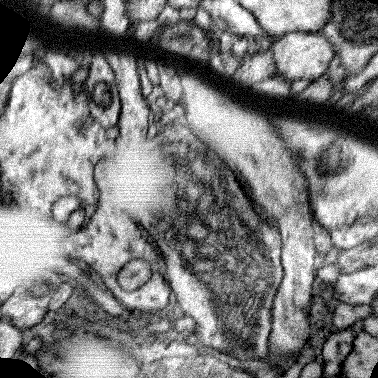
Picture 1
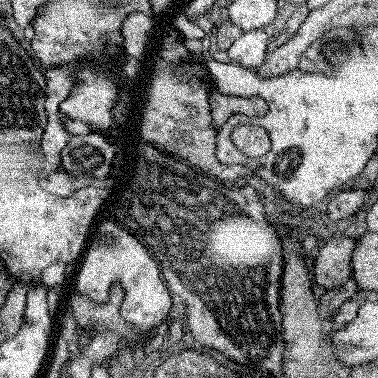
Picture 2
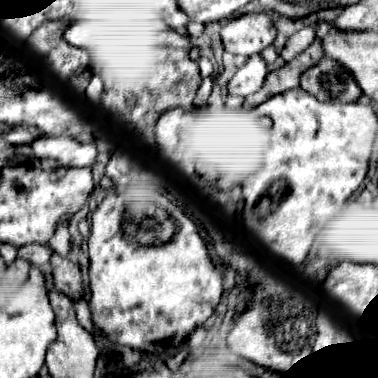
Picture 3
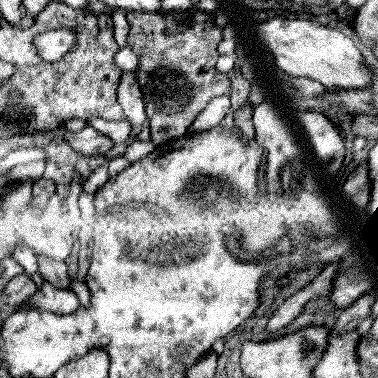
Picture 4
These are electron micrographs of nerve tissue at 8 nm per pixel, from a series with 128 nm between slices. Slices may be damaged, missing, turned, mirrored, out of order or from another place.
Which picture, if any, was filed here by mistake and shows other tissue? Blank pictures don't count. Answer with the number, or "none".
none

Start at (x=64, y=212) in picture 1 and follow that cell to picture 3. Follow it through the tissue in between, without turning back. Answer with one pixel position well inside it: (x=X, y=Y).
(x=39, y=255)

